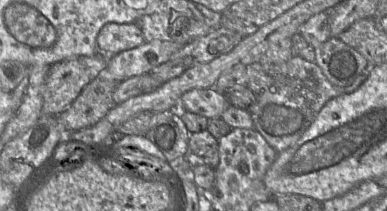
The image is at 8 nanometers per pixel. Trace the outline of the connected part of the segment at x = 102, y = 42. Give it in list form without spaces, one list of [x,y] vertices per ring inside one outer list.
[[[107,23],[101,28],[96,39],[99,52],[108,57],[138,47],[144,42],[137,23]]]

